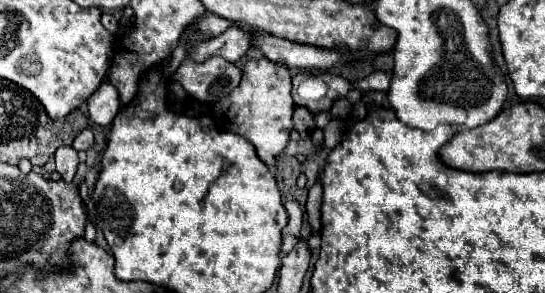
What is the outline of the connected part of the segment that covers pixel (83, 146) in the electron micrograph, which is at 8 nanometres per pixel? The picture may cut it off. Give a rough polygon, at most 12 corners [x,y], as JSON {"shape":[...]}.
{"shape":[[89,128],[75,136],[71,146],[77,152],[93,146],[93,132]]}

